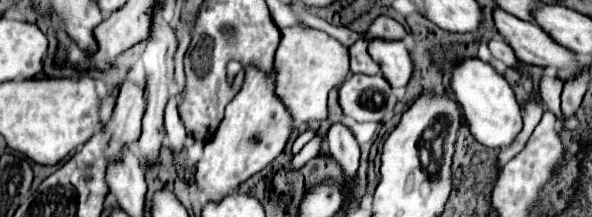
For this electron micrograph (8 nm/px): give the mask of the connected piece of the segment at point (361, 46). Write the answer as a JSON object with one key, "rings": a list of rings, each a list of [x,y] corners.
{"rings":[[[357,39],[349,47],[349,67],[353,73],[365,73],[365,75],[377,75],[379,67],[373,65],[369,53],[367,53],[367,41]]]}

